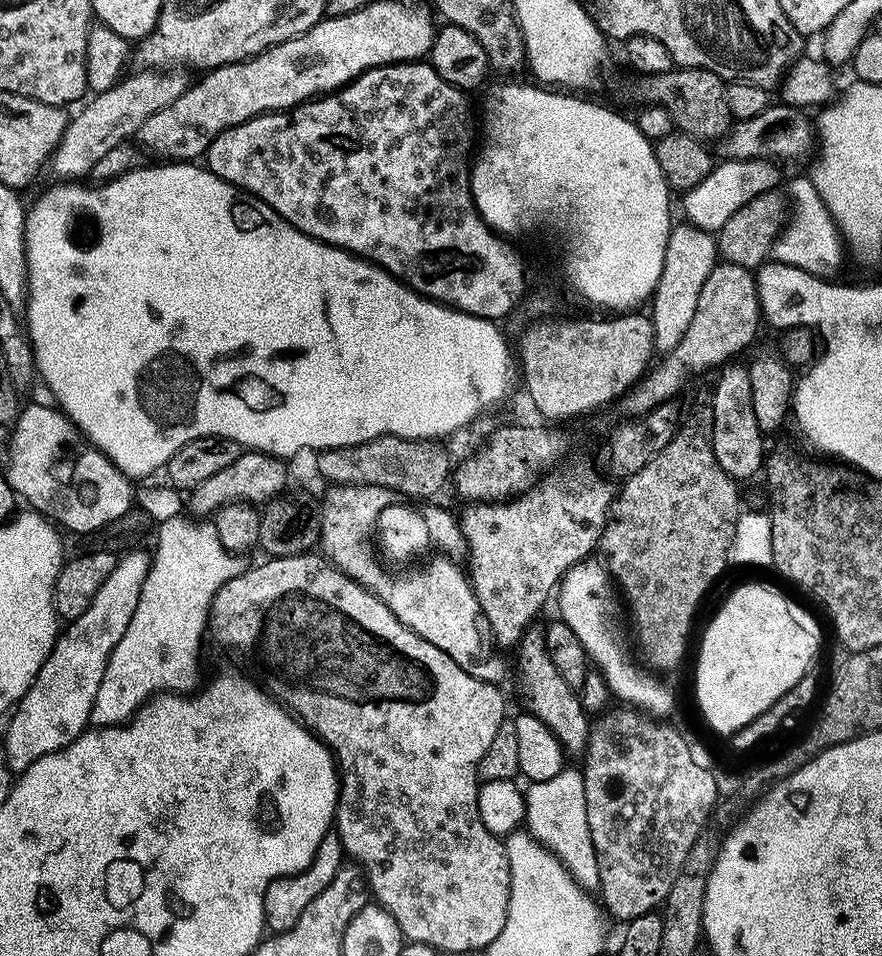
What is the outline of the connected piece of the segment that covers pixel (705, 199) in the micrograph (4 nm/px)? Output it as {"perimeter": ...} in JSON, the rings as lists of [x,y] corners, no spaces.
{"perimeter":[[[771,159],[763,160],[726,160],[717,163],[709,176],[698,186],[688,189],[683,193],[684,212],[689,221],[697,228],[705,228],[713,234],[719,233],[720,227],[746,202],[758,198],[758,194],[766,194],[777,187],[780,180],[780,172],[777,165]]]}

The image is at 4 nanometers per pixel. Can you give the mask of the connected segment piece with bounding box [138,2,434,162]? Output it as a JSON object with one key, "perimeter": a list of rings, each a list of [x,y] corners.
{"perimeter":[[[369,2],[364,8],[360,8],[355,12],[348,13],[345,16],[330,16],[321,18],[309,32],[303,32],[300,36],[296,36],[293,40],[287,40],[281,44],[275,44],[272,48],[267,48],[265,52],[260,52],[257,56],[253,56],[243,63],[224,64],[220,68],[211,69],[196,85],[185,87],[184,93],[181,94],[174,102],[170,102],[170,106],[166,106],[162,110],[158,110],[158,114],[150,114],[150,118],[146,118],[146,122],[140,127],[138,140],[141,145],[150,140],[151,153],[157,157],[167,158],[172,162],[192,162],[197,158],[203,157],[207,153],[208,148],[214,142],[214,138],[218,134],[222,134],[227,128],[236,128],[239,124],[245,124],[247,120],[252,120],[256,116],[263,116],[273,112],[282,112],[289,108],[295,108],[296,105],[305,103],[313,98],[319,97],[321,94],[331,94],[348,84],[351,80],[361,76],[363,72],[369,68],[381,68],[383,64],[403,64],[405,62],[416,62],[421,58],[427,57],[432,48],[434,37],[434,25],[428,21],[428,16],[424,12],[380,12],[380,8],[375,2]]]}

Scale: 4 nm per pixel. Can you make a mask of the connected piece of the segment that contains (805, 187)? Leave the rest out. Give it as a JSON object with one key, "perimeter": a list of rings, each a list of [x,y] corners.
{"perimeter":[[[809,177],[796,178],[790,181],[784,196],[787,202],[784,227],[771,247],[770,258],[779,264],[792,265],[804,269],[820,279],[829,279],[832,272],[832,254],[843,251],[844,244],[836,231],[832,216],[817,194],[816,187]]]}

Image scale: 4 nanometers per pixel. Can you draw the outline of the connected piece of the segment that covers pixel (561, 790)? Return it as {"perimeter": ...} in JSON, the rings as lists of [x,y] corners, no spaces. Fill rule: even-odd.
{"perimeter":[[[566,766],[553,778],[530,782],[525,789],[525,827],[529,835],[560,860],[576,883],[587,891],[595,891],[600,884],[597,854],[586,817],[586,796],[583,773]]]}

